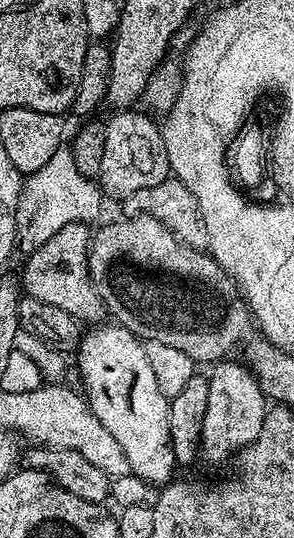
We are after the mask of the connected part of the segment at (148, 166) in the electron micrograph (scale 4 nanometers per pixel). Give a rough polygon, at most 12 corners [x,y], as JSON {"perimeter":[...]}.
{"perimeter":[[139,110],[106,121],[97,184],[116,202],[171,176],[163,133]]}

